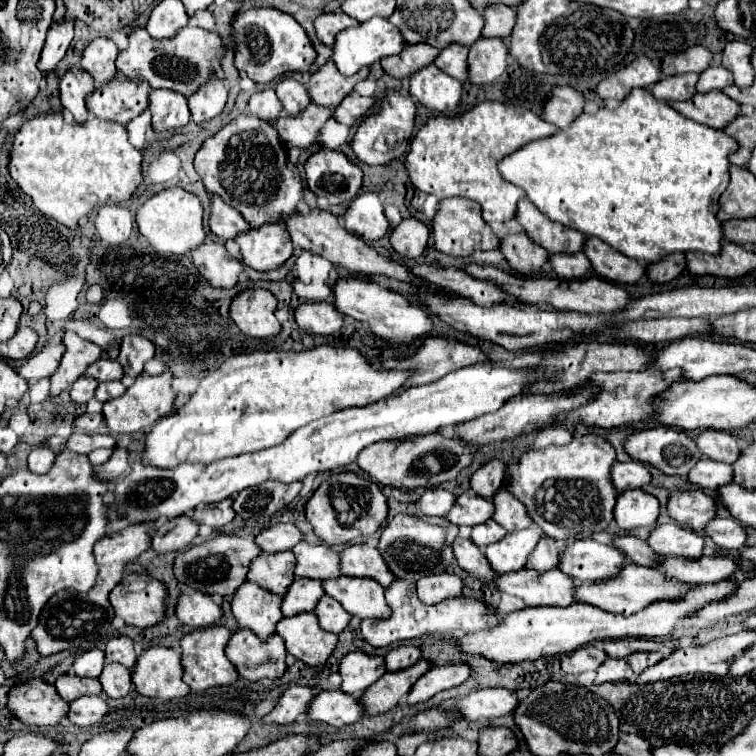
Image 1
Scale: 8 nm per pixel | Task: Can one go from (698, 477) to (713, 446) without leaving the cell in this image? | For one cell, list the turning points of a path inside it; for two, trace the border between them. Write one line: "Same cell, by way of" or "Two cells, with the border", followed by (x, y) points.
Two cells, with the border (705, 457), (712, 459), (713, 461), (720, 461), (723, 463), (732, 464)

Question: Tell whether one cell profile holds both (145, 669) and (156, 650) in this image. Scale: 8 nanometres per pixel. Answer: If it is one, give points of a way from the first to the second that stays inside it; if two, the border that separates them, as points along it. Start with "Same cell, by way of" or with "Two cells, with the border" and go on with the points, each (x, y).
Same cell, by way of (146, 660)

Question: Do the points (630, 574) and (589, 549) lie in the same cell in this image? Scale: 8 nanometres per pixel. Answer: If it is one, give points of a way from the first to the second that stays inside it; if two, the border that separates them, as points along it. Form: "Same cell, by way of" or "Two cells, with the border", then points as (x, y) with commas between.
Two cells, with the border (577, 585), (581, 585), (581, 583), (601, 582), (605, 579), (613, 578), (613, 575), (617, 575), (617, 573), (624, 567), (624, 564), (627, 561)

